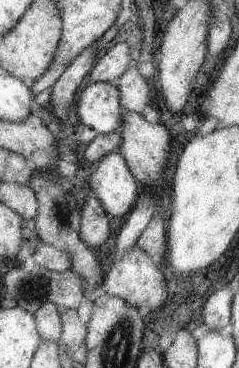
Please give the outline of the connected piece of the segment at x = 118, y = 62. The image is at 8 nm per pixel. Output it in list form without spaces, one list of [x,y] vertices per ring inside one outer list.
[[[117,43],[111,49],[107,49],[103,57],[97,55],[95,65],[89,71],[89,81],[113,85],[129,67],[131,67],[129,47],[125,43]]]

